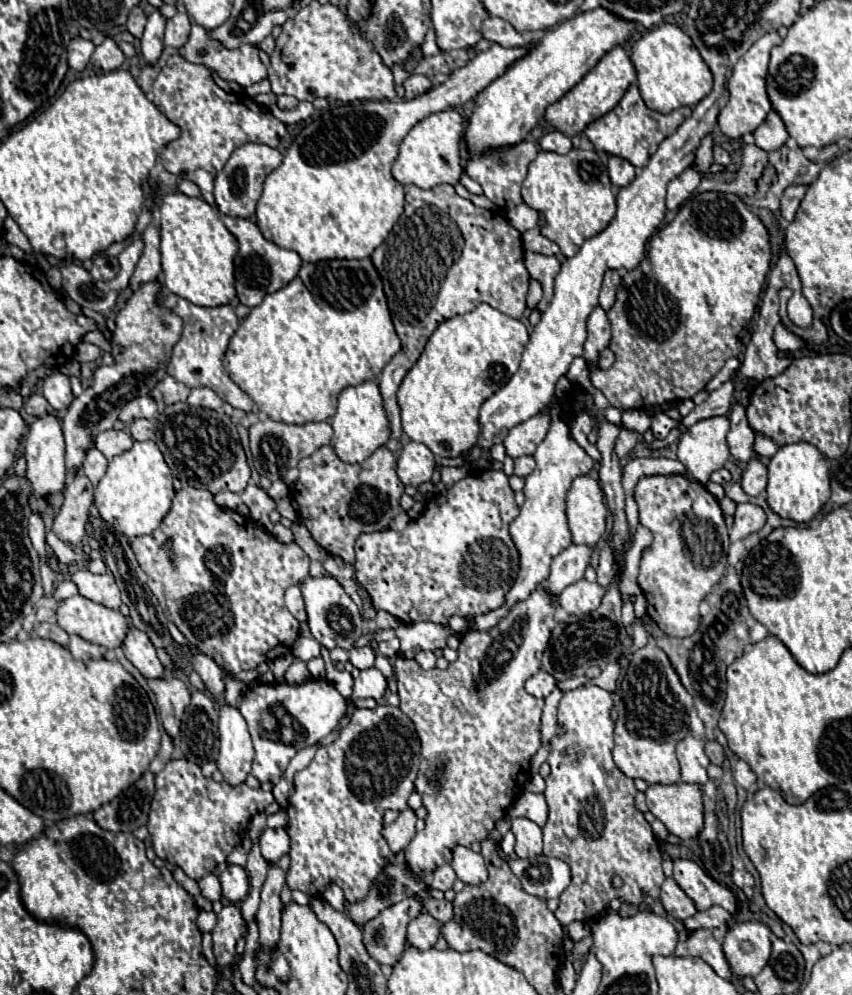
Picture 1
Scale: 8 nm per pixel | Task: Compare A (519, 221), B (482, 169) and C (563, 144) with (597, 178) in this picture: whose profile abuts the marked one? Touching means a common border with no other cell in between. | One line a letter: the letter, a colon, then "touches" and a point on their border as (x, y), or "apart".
A: touches (531, 207)
B: touches (525, 177)
C: touches (556, 151)

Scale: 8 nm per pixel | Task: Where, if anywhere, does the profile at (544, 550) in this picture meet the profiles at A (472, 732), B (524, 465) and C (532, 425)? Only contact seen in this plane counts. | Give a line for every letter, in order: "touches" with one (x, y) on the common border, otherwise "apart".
A: touches (508, 611)
B: touches (534, 467)
C: touches (545, 434)

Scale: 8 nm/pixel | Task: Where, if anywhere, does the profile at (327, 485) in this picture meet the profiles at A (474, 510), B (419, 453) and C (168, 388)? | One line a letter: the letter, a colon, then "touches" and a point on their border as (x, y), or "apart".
A: touches (360, 535)
B: touches (397, 474)
C: apart

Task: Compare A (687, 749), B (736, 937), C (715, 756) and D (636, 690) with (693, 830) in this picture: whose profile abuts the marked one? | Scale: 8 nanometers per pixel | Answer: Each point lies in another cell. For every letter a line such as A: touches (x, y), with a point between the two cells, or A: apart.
A: touches (691, 783)
B: apart
C: apart
D: touches (664, 784)

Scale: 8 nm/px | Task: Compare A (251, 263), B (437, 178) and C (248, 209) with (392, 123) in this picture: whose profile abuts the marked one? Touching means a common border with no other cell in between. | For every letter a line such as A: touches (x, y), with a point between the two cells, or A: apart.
A: touches (276, 243)
B: touches (405, 136)
C: touches (263, 184)

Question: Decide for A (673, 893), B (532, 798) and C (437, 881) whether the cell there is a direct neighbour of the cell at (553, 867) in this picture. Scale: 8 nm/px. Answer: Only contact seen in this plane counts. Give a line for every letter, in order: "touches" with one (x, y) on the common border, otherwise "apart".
A: apart
B: apart
C: apart

